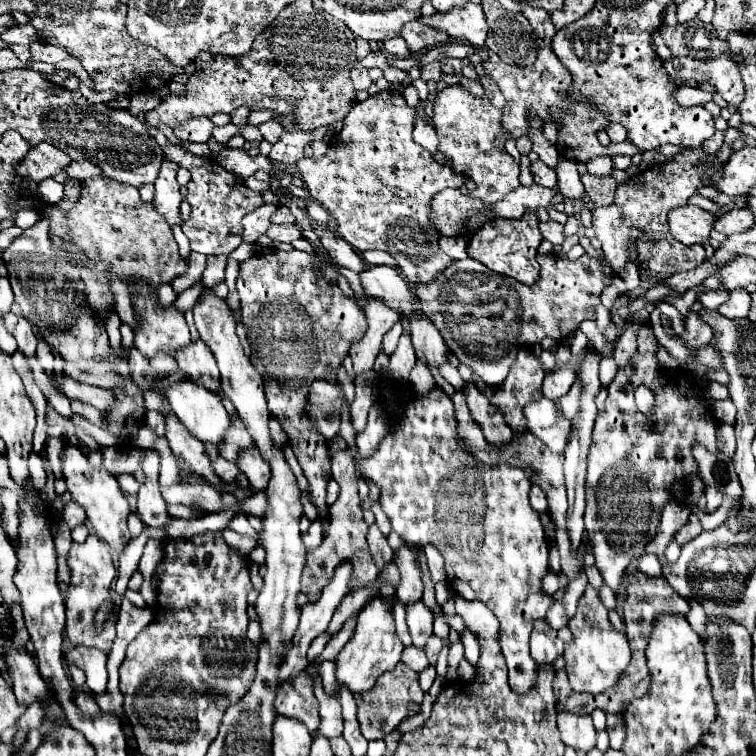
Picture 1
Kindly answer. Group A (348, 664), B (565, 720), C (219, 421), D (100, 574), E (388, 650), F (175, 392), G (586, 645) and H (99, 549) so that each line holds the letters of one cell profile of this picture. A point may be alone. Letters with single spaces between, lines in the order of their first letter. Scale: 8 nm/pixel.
A E
B
C F
D H
G

